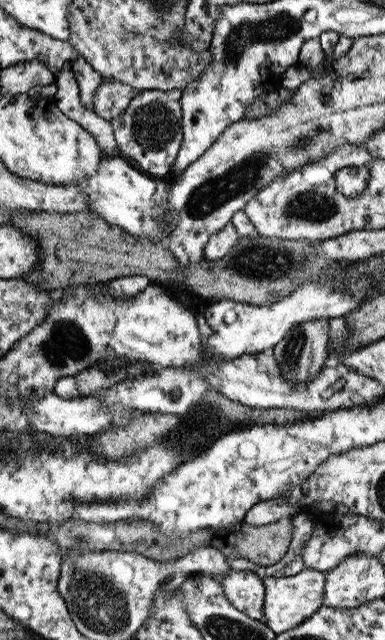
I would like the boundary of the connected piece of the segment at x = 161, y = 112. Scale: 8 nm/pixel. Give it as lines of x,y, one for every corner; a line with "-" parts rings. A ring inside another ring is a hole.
184,87
172,88
166,91
142,89
129,101
128,107
123,114
110,120
118,152
125,156
125,159
133,167
147,175
152,175
153,178
166,179
179,152
182,143
182,106
180,100

